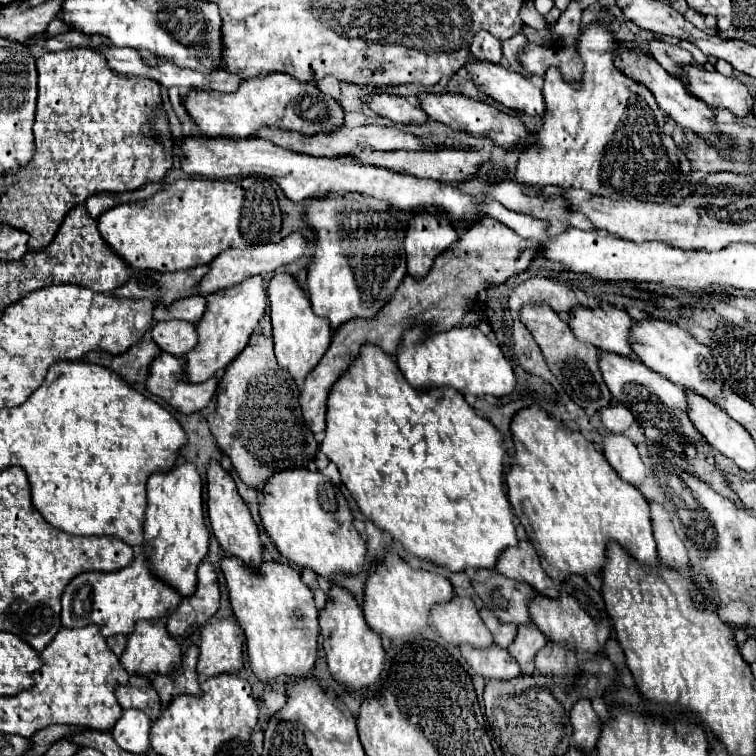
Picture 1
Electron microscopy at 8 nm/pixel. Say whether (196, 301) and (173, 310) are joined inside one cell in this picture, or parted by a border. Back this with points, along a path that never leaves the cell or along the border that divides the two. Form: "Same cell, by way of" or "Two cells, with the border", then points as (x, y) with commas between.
Same cell, by way of (184, 305)

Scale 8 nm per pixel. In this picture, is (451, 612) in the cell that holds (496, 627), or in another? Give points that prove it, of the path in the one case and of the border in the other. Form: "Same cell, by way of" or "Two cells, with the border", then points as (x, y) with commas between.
Two cells, with the border (479, 608), (482, 621), (484, 621), (486, 627), (488, 627), (488, 629), (490, 630), (490, 633), (493, 637), (493, 642)

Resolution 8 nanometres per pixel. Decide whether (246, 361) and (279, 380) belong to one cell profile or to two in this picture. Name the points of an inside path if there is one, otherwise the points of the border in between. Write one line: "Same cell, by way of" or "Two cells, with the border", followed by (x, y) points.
Same cell, by way of (269, 376)

